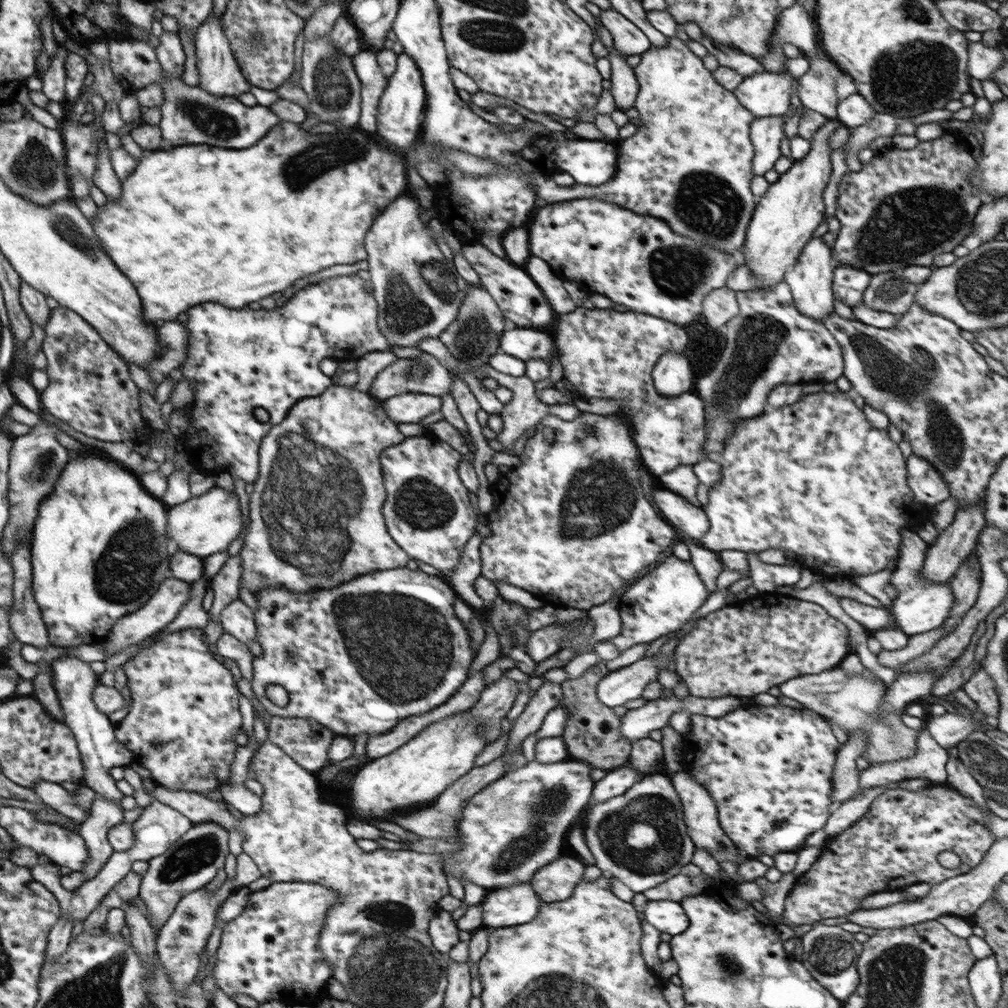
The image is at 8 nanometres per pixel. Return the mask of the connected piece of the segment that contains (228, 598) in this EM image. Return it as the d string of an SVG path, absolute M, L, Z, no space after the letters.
M240 555L229 556L222 569L218 571L210 584L214 592L212 608L207 612L208 619L220 621L222 610L239 597L240 575L242 575L242 559Z

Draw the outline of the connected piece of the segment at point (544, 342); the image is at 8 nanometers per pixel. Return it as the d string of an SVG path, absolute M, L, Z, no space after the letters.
M515 327L512 330L506 330L500 335L499 346L506 354L515 356L524 362L530 359L542 359L550 363L551 357L556 356L552 333L539 329Z

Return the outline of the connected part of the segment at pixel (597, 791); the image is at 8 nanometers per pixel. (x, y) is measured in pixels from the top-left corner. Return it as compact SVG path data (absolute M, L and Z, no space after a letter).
M629 763L608 771L601 780L594 783L586 809L624 794L633 784L637 783L636 780L640 780L640 777L643 778L643 775Z

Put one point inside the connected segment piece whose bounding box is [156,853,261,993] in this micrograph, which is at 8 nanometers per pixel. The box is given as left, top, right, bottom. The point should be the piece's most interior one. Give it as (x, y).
(180, 942)

